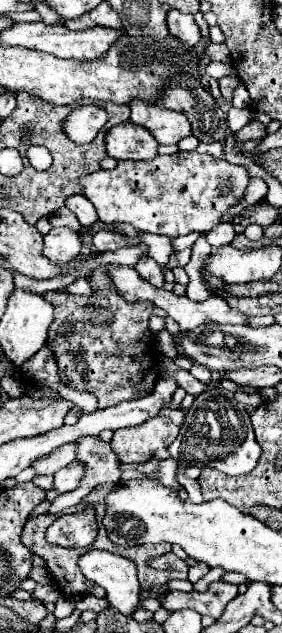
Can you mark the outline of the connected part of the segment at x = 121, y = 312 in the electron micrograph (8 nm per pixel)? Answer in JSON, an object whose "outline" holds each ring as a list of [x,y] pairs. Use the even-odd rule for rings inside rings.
{"outline":[[[100,265],[90,275],[92,287],[96,289],[94,297],[80,297],[70,295],[68,291],[50,291],[48,301],[54,305],[56,321],[50,325],[48,331],[48,345],[56,355],[58,361],[58,375],[64,385],[72,389],[86,389],[98,399],[98,409],[106,409],[118,405],[122,401],[134,401],[148,393],[152,393],[158,377],[156,365],[156,351],[154,343],[148,339],[148,319],[152,315],[154,305],[150,301],[136,301],[128,303],[116,291],[112,279],[108,277],[108,265]]]}

